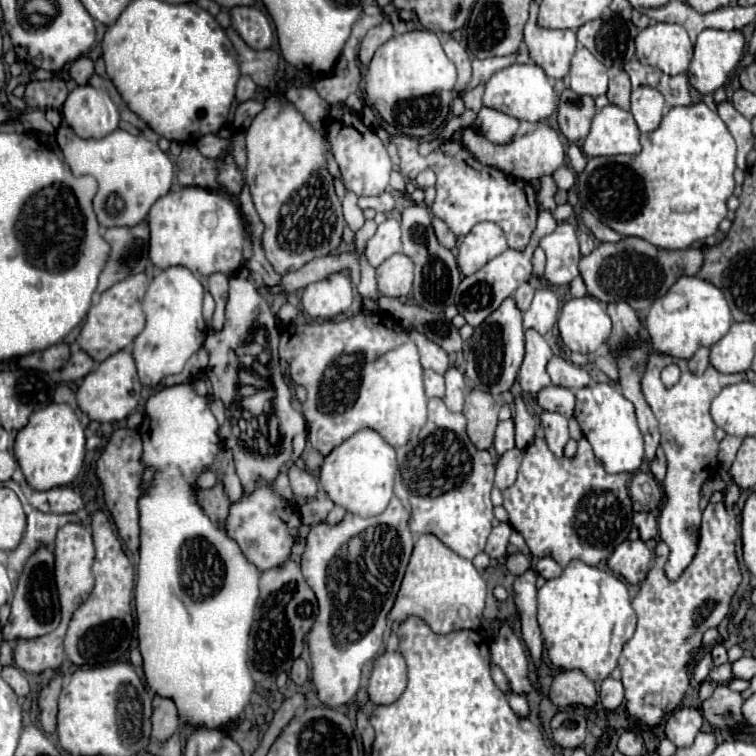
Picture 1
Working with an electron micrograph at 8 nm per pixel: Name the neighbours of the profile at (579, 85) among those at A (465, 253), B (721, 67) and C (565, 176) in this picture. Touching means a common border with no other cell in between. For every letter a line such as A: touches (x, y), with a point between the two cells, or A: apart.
A: apart
B: apart
C: apart

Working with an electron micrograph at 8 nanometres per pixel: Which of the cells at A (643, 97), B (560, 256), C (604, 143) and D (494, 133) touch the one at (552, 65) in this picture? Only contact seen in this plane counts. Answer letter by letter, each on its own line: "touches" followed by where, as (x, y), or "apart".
A: apart
B: apart
C: apart
D: apart

